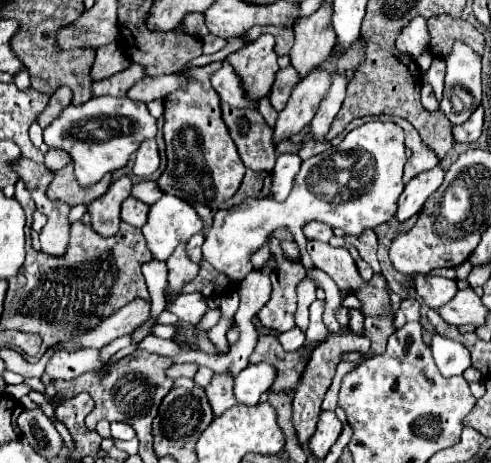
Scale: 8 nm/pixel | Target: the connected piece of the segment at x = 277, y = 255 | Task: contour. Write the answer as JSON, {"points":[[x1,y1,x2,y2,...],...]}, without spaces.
{"points":[[274,235,270,237,270,259,268,263,258,269,260,273,268,275,272,281,272,295,268,303,256,313,260,323,264,323,270,329,280,329,274,327,278,325,278,317,290,317,284,327,286,331,292,329,294,323,294,313,296,313,296,285,300,279,306,277,306,269,302,263,290,261,280,247,280,239]]}

